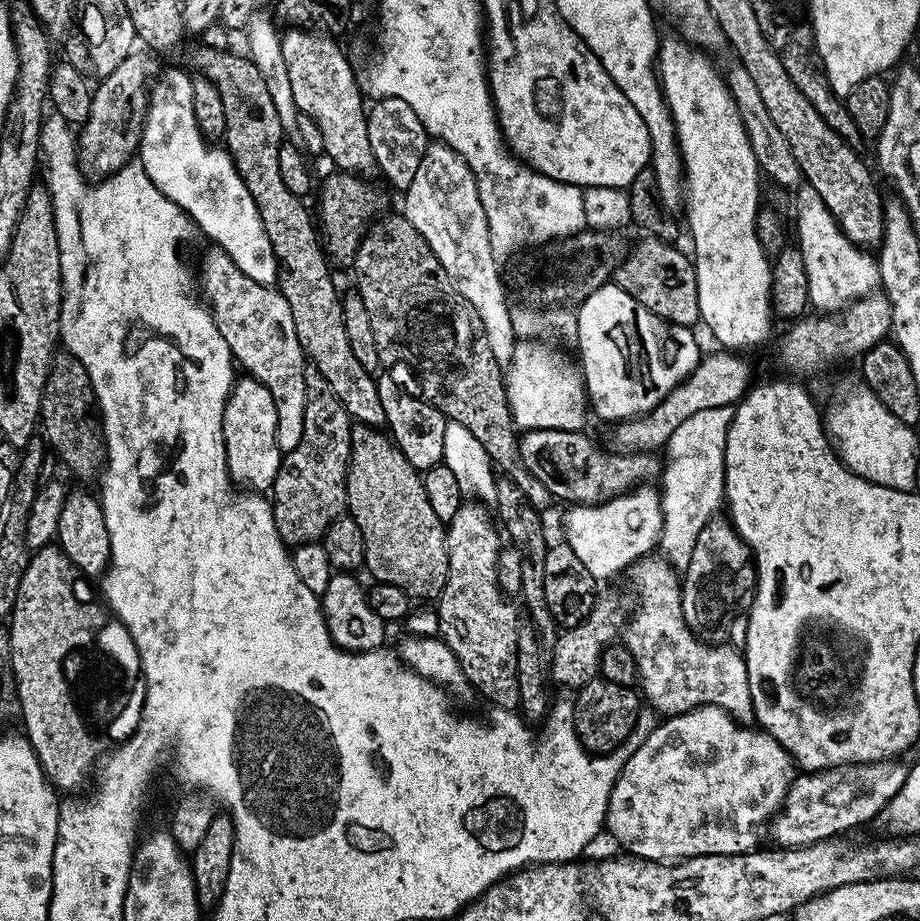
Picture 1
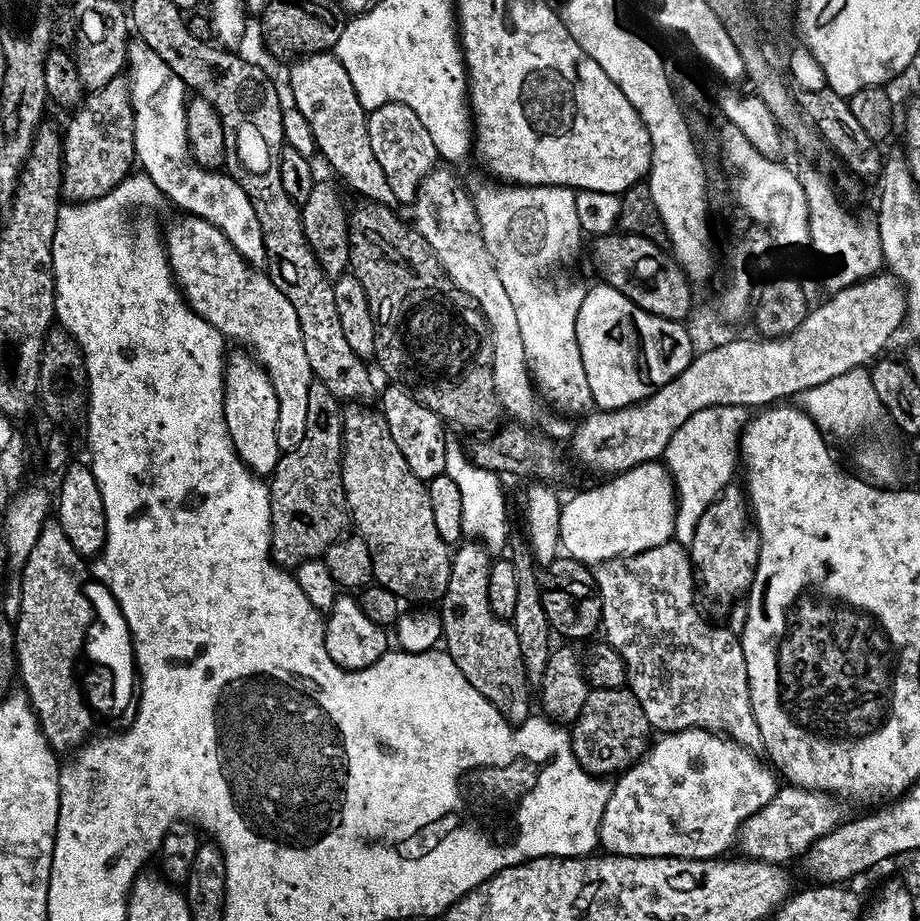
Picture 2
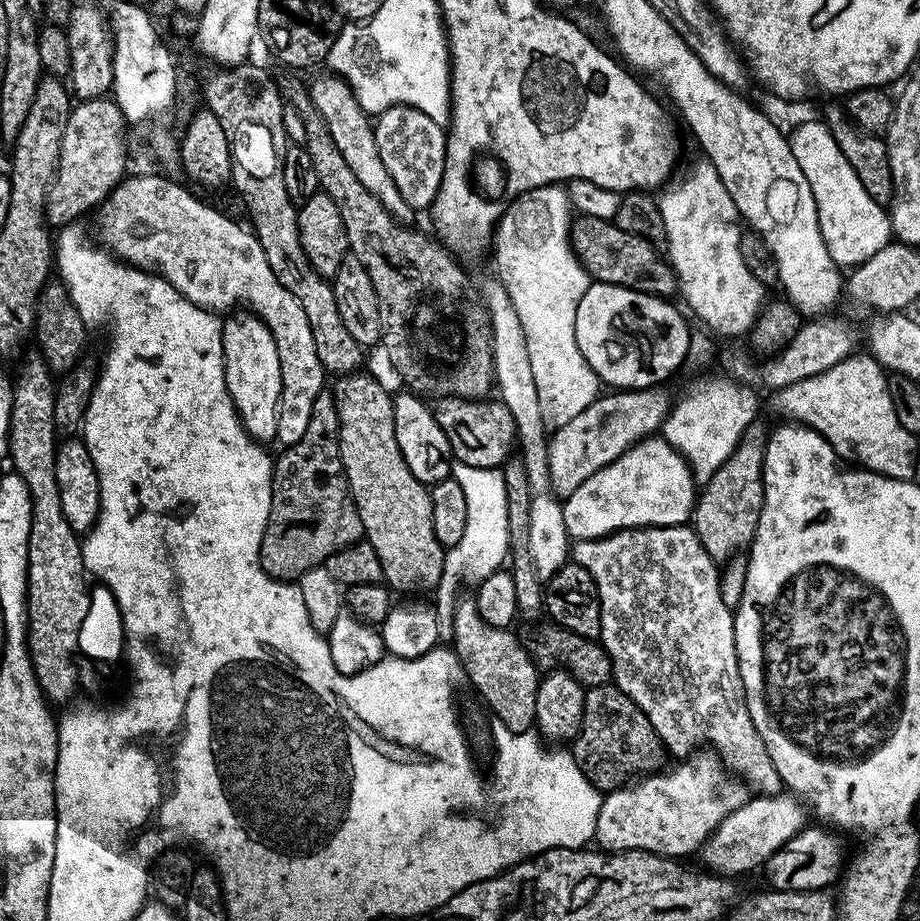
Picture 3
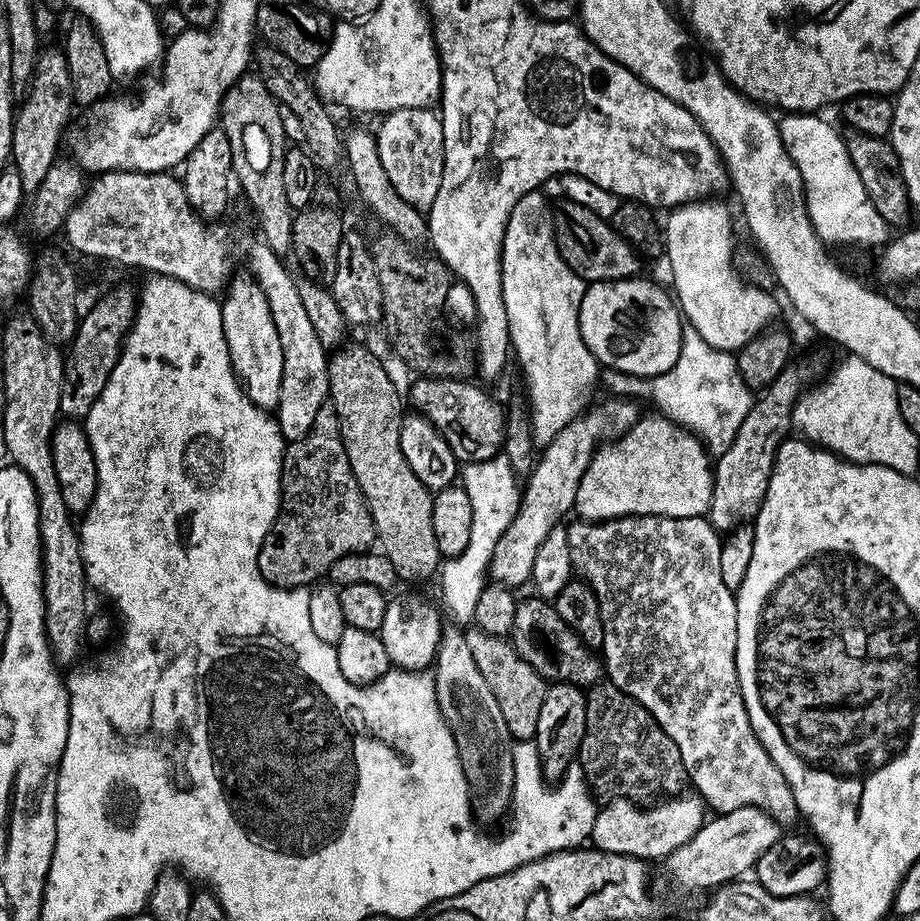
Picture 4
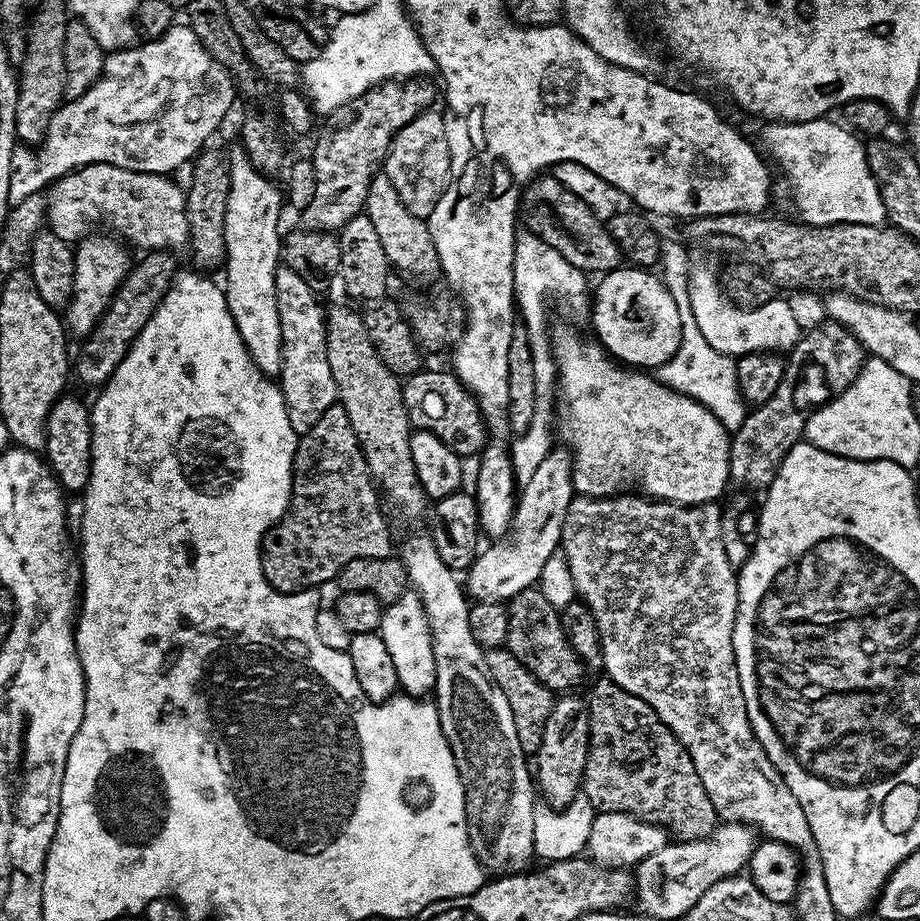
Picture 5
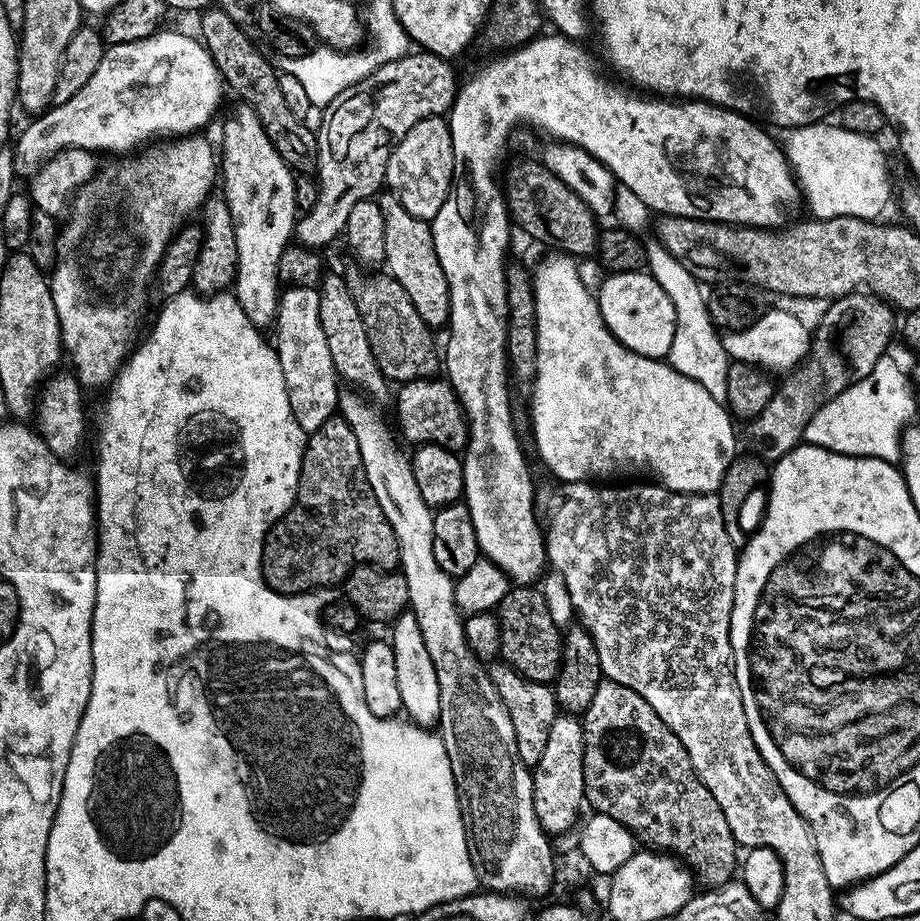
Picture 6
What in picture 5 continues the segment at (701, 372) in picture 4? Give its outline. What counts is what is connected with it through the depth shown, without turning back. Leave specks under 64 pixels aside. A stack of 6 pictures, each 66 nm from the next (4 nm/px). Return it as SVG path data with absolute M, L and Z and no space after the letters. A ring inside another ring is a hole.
M665 239L661 243L659 267L664 268L664 272L662 271L664 285L668 287L670 298L674 298L678 306L680 345L676 353L661 368L655 369L654 375L661 384L671 388L672 391L688 396L692 400L697 400L702 406L706 406L706 410L710 410L710 414L714 414L714 418L720 420L722 427L734 430L742 426L746 415L746 405L738 390L736 361L727 352L714 350L714 346L706 342L705 335L698 328L688 289L690 263L688 264L687 258L684 257L685 245L679 239L677 240Z

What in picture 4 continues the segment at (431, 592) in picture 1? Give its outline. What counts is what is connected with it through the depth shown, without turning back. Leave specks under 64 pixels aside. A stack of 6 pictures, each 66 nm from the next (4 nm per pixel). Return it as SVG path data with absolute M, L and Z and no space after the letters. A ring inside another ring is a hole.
M350 344L335 349L328 361L328 395L338 414L340 437L344 439L346 458L372 515L379 551L383 552L386 558L390 558L401 581L428 580L432 575L437 575L442 557L438 542L434 542L433 493L429 492L426 486L422 486L422 482L418 482L418 474L410 470L410 462L406 462L402 454L400 427L406 415L406 404L401 393L400 396L396 393L396 384L392 381L391 374L380 365L379 358L360 344Z

